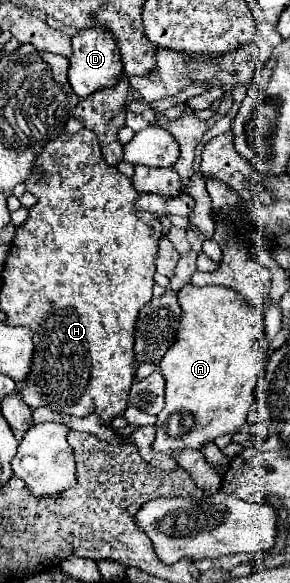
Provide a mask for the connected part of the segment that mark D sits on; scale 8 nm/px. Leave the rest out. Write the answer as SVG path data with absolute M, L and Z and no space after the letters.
M85 28L79 30L73 38L73 56L69 64L69 84L79 98L87 98L91 92L99 88L109 88L117 84L117 76L121 74L121 54L117 48L115 36L107 28Z

